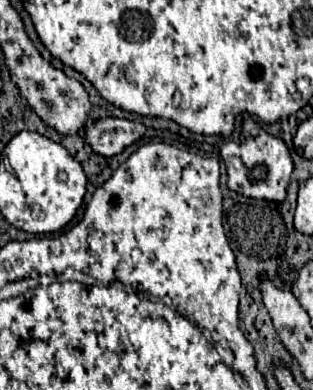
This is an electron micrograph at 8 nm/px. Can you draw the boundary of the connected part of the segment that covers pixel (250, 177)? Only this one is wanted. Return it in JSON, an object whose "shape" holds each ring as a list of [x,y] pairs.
{"shape":[[[246,120],[242,124],[242,136],[238,142],[230,140],[220,148],[220,156],[228,170],[228,188],[250,198],[260,200],[274,200],[282,202],[286,198],[286,188],[292,178],[292,158],[284,144],[284,140],[268,134],[266,130],[258,128],[254,120]]]}

